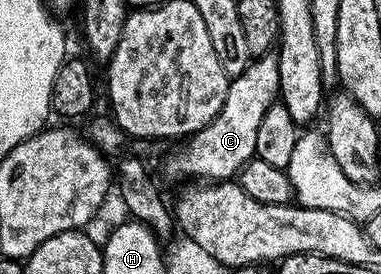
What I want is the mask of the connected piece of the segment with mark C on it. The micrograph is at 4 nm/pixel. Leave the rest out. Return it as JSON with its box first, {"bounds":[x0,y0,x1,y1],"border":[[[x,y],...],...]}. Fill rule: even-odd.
{"bounds":[163,53,279,181],"border":[[[268,53],[258,56],[238,77],[230,80],[225,93],[225,105],[213,117],[209,126],[201,128],[175,152],[168,154],[163,171],[169,178],[183,179],[189,175],[195,181],[231,181],[246,163],[256,158],[257,129],[265,113],[279,99],[279,57]]]}

